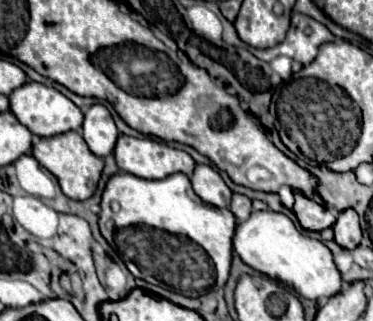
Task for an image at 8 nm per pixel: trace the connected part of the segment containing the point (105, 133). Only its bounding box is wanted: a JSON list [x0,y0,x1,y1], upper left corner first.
[82,104,120,158]

